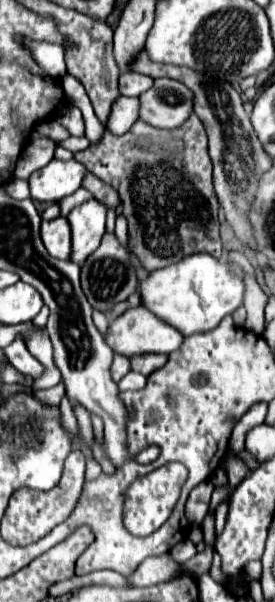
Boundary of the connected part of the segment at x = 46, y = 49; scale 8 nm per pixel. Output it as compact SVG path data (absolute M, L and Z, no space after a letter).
M26 42L26 46L32 48L34 58L38 64L52 74L52 78L62 78L66 74L66 64L64 64L64 50L58 44L48 44L48 42Z

